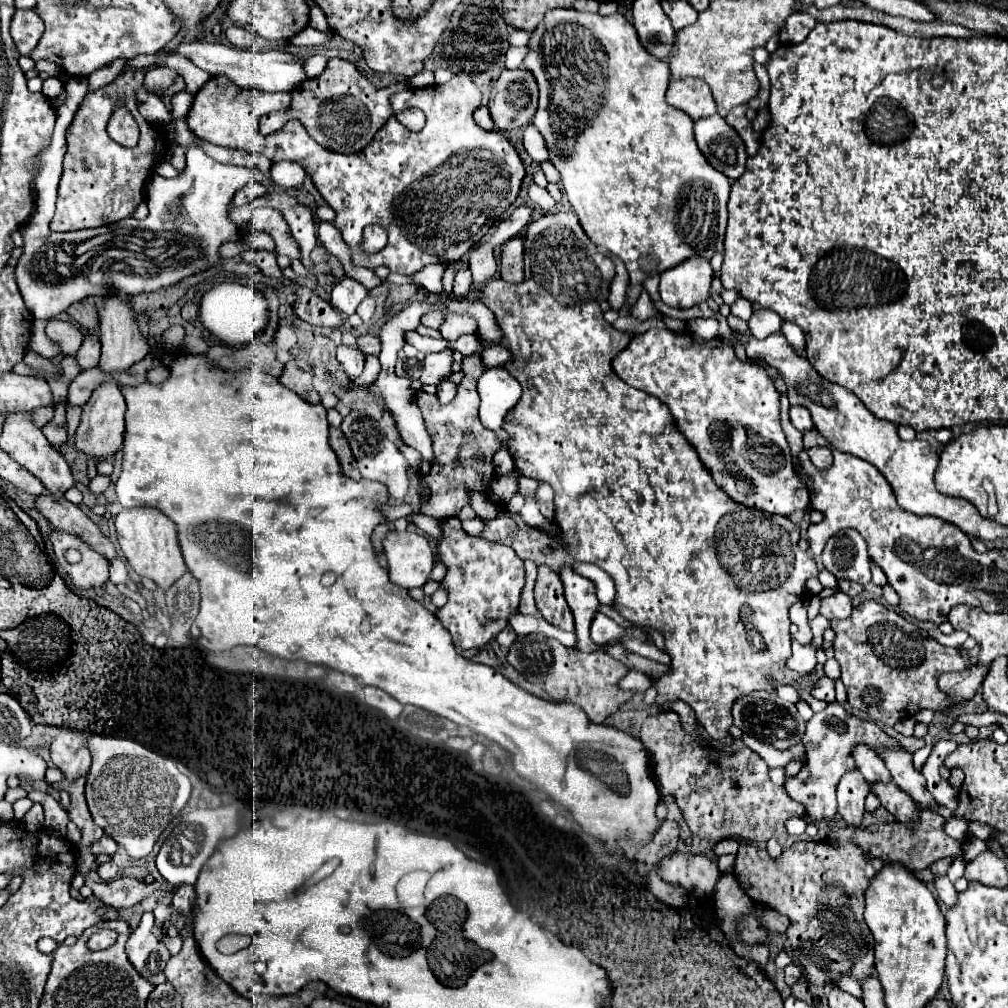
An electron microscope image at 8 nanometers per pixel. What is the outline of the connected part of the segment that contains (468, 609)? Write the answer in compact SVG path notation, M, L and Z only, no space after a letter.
M458 517L442 523L438 555L446 565L446 575L440 585L448 591L448 603L438 609L436 617L450 631L456 647L474 649L488 645L504 627L508 627L508 619L518 613L520 595L526 585L522 559L514 549L502 543L468 535Z

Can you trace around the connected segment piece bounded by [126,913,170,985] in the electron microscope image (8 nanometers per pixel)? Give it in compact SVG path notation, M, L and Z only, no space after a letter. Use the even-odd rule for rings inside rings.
M144 913L140 925L132 931L126 943L126 955L134 969L150 983L164 983L164 967L170 959L170 951L152 935L154 915Z

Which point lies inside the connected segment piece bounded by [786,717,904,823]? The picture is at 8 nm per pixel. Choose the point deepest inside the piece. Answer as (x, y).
(829, 753)

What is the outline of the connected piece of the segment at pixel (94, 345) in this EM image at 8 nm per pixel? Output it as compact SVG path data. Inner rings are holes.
M86 335L82 341L82 347L78 349L78 355L74 357L80 371L86 371L88 367L96 367L100 359L100 341L96 335Z

